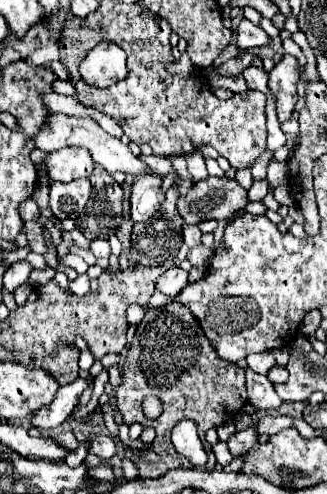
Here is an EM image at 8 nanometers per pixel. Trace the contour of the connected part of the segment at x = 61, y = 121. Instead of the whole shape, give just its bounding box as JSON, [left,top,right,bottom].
[32,114,152,176]

